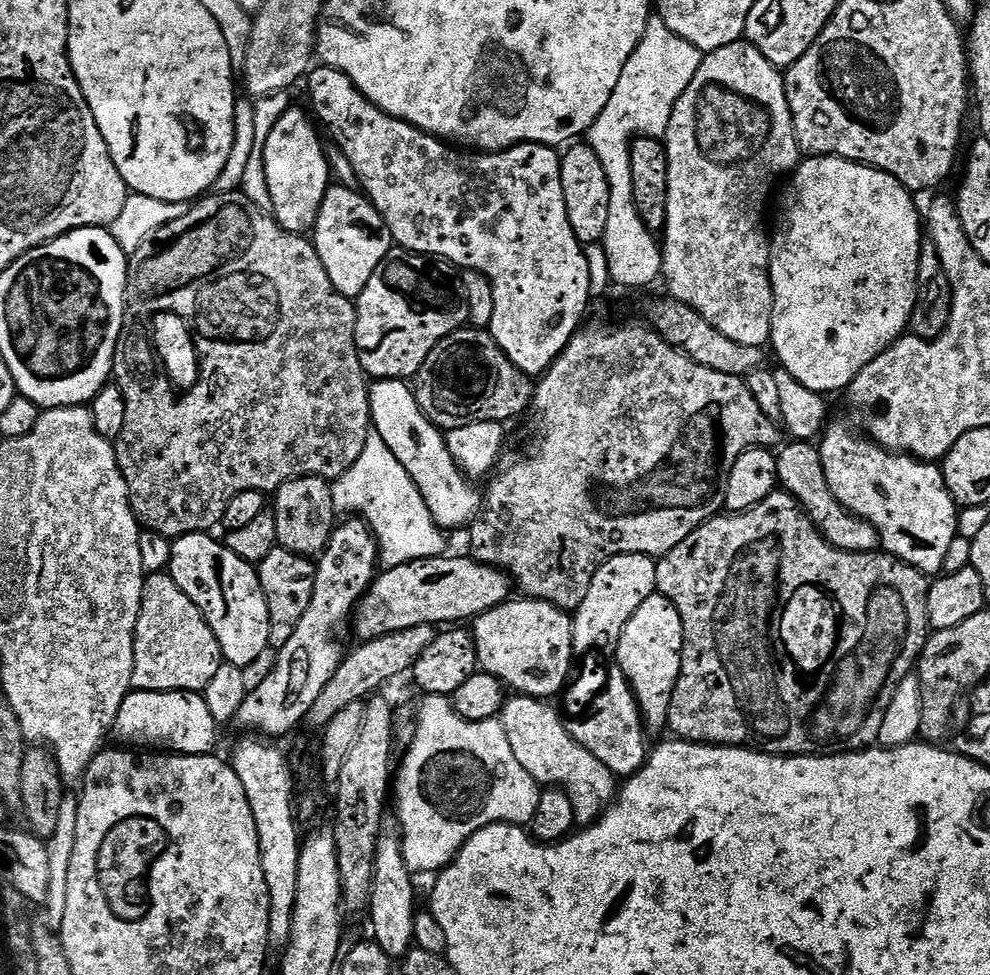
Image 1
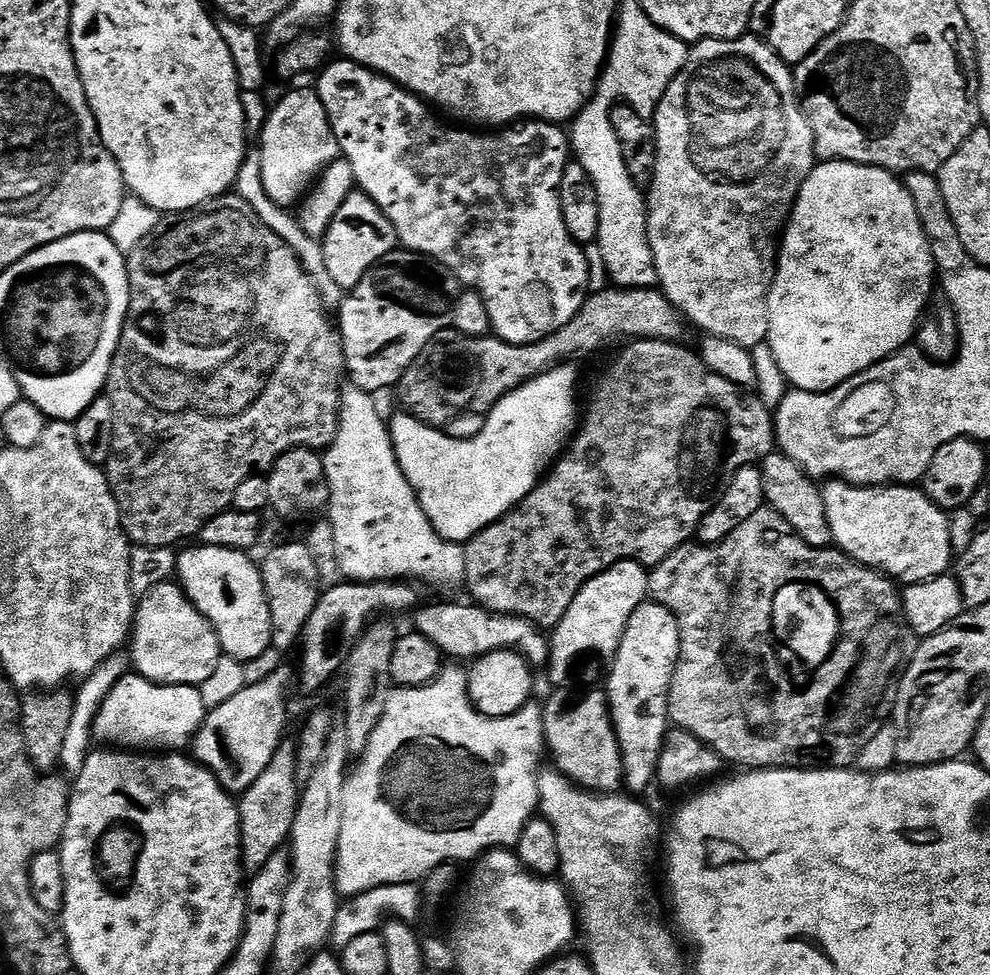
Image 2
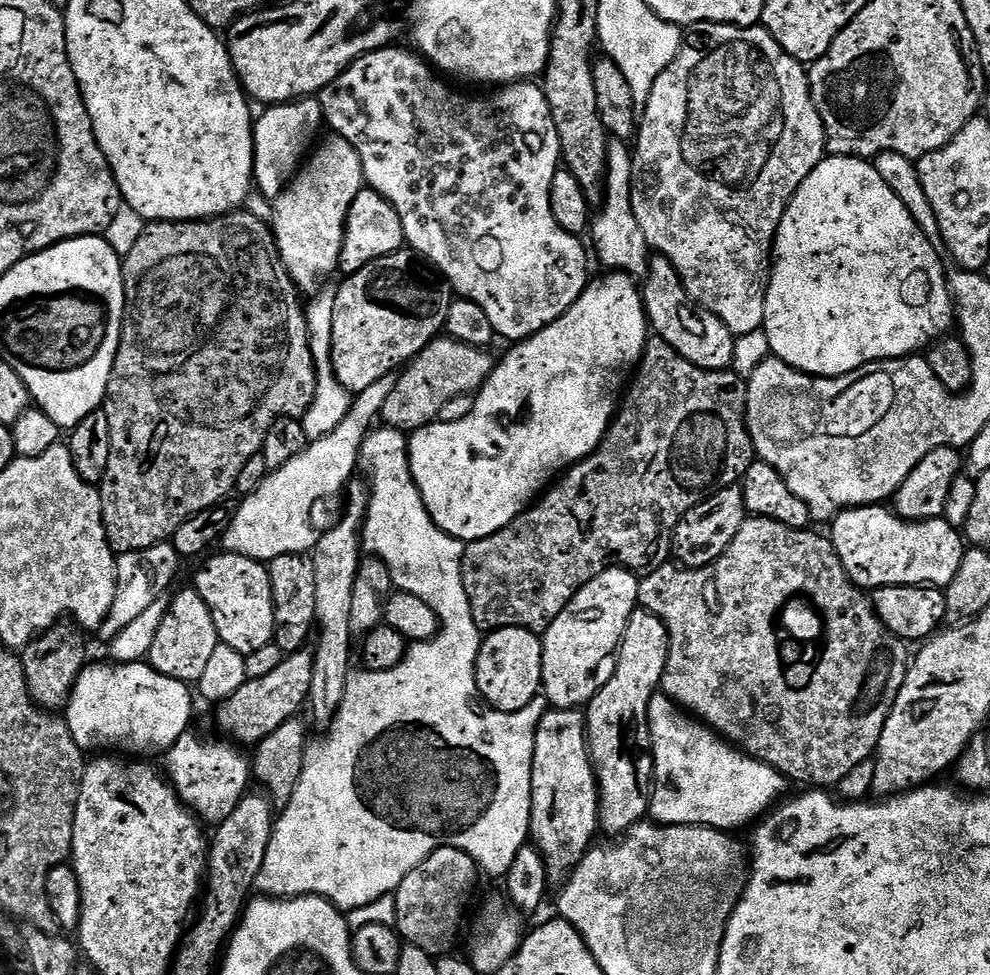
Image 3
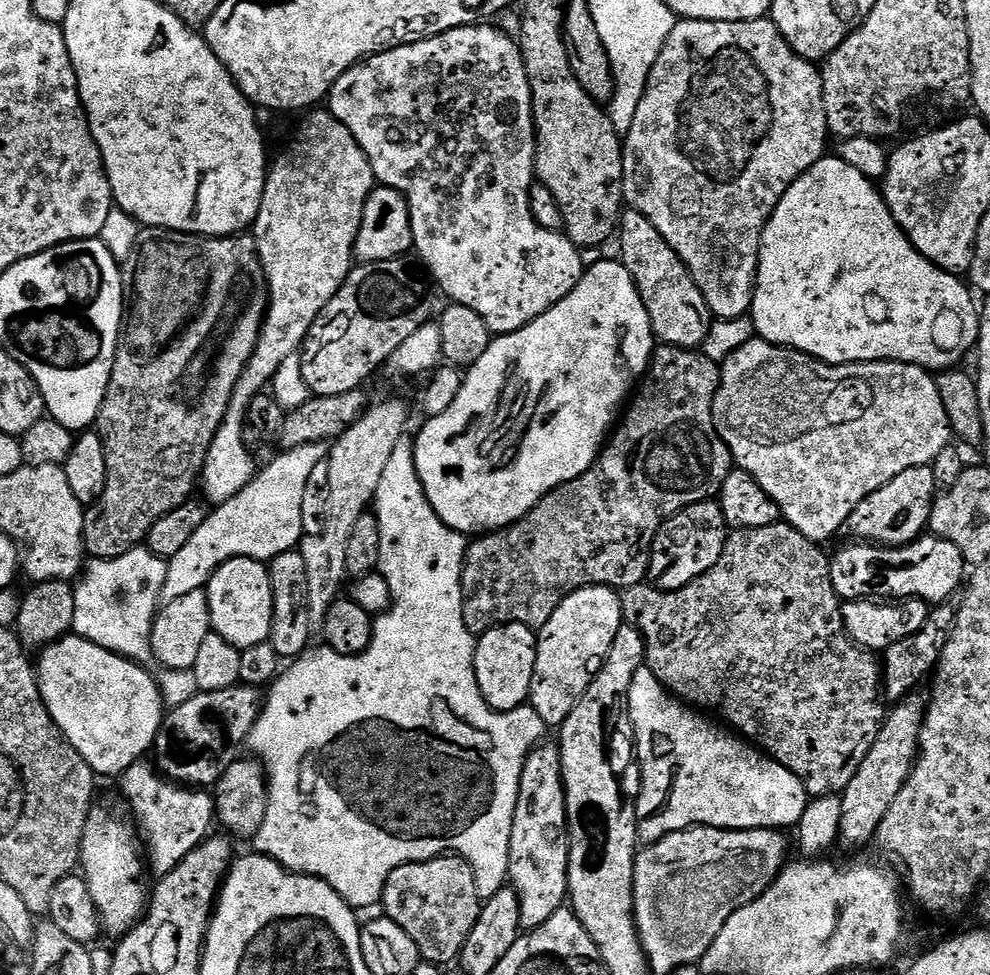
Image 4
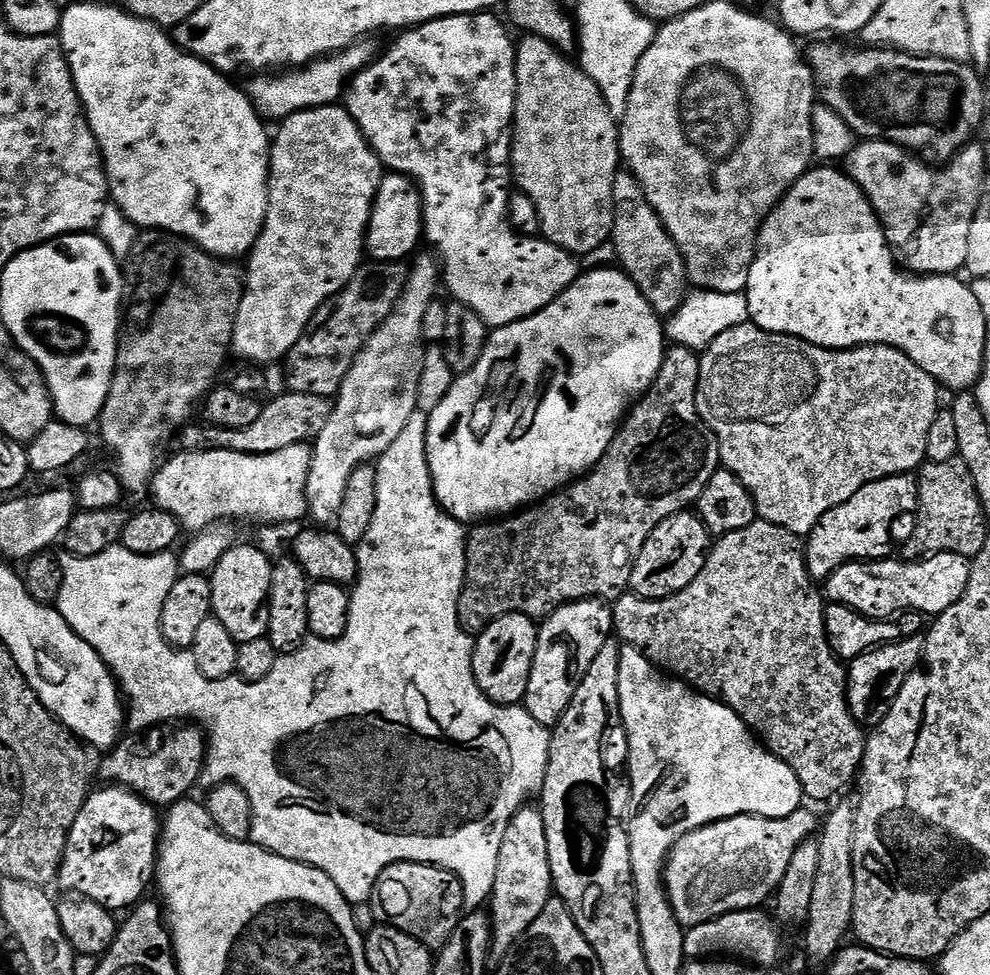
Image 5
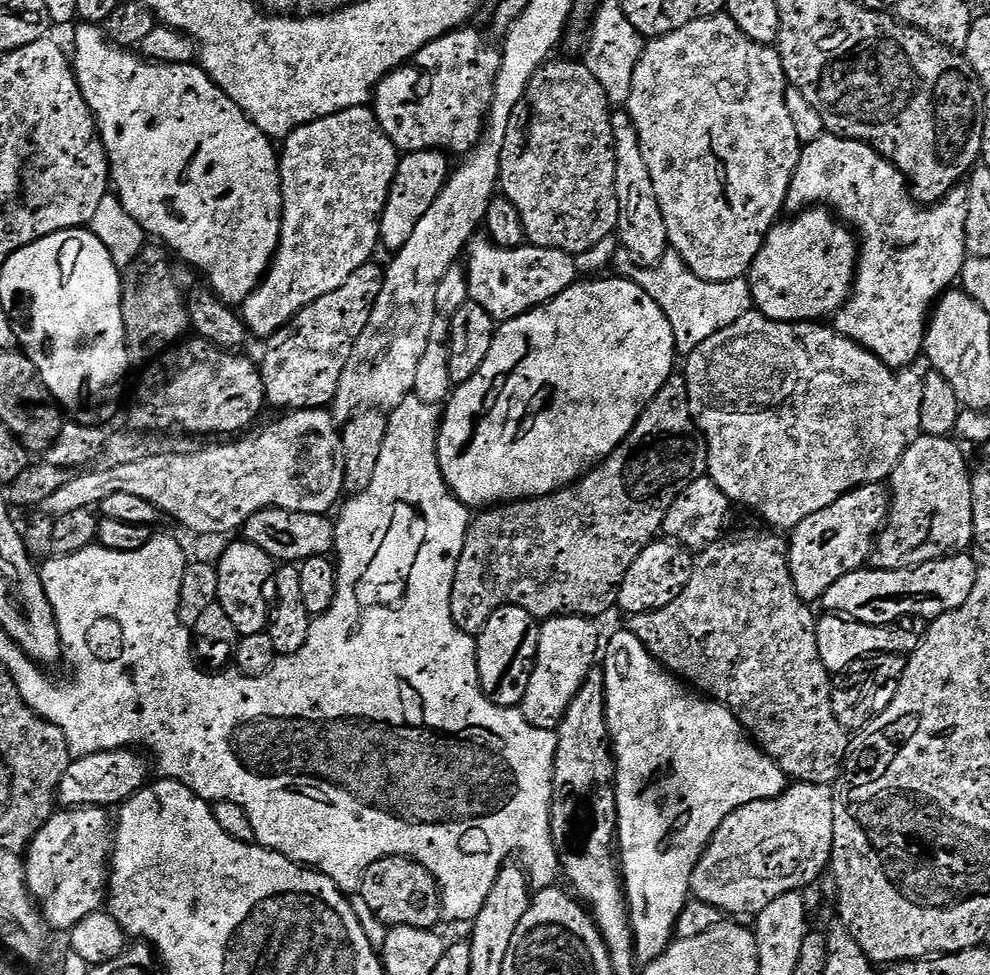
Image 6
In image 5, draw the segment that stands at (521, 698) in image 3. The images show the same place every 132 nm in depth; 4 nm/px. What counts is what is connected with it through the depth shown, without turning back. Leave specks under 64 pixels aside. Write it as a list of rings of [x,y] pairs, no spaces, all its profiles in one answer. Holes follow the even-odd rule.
[[[511,612],[490,622],[484,631],[475,637],[472,669],[482,694],[486,694],[488,700],[501,706],[516,706],[523,701],[526,686],[530,682],[530,670],[534,666],[537,631],[537,621]]]

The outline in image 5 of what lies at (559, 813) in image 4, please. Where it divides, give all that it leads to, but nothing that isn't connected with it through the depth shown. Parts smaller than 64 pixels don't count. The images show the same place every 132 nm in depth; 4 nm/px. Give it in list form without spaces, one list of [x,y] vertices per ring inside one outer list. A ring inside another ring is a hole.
[[[525,806],[520,808],[506,826],[506,834],[502,834],[502,850],[498,850],[498,874],[494,874],[494,890],[490,901],[492,917],[492,956],[503,958],[511,952],[512,947],[520,941],[520,936],[530,930],[530,922],[546,910],[548,901],[553,899],[552,875],[550,874],[550,850],[546,846],[546,822],[543,811],[539,807]]]

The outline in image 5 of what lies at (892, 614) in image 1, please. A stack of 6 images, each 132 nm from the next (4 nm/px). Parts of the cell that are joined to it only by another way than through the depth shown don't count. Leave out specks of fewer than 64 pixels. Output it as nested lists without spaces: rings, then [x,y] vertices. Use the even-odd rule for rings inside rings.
[[[768,524],[766,530],[768,532],[734,530],[730,534],[719,537],[709,551],[706,566],[702,566],[702,574],[698,578],[694,578],[694,582],[690,582],[690,586],[686,586],[686,590],[682,590],[670,598],[647,600],[635,594],[619,596],[611,605],[612,627],[615,635],[627,647],[638,649],[657,668],[675,676],[678,680],[683,680],[686,684],[691,684],[696,691],[702,692],[706,696],[713,696],[715,700],[720,700],[726,706],[730,706],[730,710],[734,710],[734,714],[738,714],[744,719],[746,726],[752,729],[760,743],[782,762],[786,762],[786,766],[790,766],[790,770],[794,770],[794,774],[798,774],[798,782],[802,782],[804,795],[809,801],[832,799],[835,801],[837,799],[835,796],[851,780],[853,783],[857,779],[860,764],[864,760],[866,732],[848,709],[848,670],[845,661],[836,655],[836,651],[828,641],[826,622],[824,621],[826,596],[821,589],[820,592],[816,589],[819,588],[817,581],[813,580],[812,575],[808,573],[808,563],[804,557],[805,541],[777,524]]]

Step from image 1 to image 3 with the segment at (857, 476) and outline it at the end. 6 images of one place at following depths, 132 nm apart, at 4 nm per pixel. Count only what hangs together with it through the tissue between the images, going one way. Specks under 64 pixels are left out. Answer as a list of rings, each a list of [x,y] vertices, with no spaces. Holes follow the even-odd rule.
[[[888,506],[847,508],[831,521],[830,539],[846,574],[859,588],[875,590],[899,584],[945,589],[958,574],[966,540],[943,518],[903,520]]]

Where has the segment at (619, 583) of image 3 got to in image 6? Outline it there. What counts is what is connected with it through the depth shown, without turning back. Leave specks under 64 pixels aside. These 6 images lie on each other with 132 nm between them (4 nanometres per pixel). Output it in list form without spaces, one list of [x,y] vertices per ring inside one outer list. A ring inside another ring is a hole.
[[[554,616],[539,625],[536,637],[536,658],[532,661],[532,671],[528,673],[528,685],[518,706],[524,721],[542,730],[559,729],[564,721],[570,702],[584,684],[588,673],[593,671],[598,653],[602,648],[602,636],[596,633],[591,619],[582,616]]]

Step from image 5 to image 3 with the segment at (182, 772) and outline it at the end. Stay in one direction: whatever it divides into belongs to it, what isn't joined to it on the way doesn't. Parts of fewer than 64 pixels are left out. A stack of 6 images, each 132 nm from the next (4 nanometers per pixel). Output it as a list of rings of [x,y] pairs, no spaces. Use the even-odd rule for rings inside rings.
[[[301,650],[285,655],[282,666],[262,678],[248,679],[234,694],[219,701],[220,709],[216,712],[216,724],[223,735],[237,745],[255,746],[267,735],[274,733],[287,720],[295,717],[307,705],[312,677],[313,653]]]

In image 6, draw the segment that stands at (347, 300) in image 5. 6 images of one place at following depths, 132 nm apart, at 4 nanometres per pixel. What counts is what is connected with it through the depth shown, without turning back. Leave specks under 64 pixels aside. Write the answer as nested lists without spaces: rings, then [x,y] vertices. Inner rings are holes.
[[[376,262],[363,264],[338,290],[330,290],[330,294],[322,294],[310,306],[306,306],[288,323],[283,330],[267,337],[268,349],[264,357],[258,360],[260,378],[264,387],[264,398],[269,405],[280,410],[299,410],[301,408],[328,408],[336,397],[338,382],[342,378],[342,370],[346,370],[346,362],[354,350],[356,340],[362,334],[366,322],[372,313],[374,302],[380,293],[380,283],[384,281],[384,268]]]

